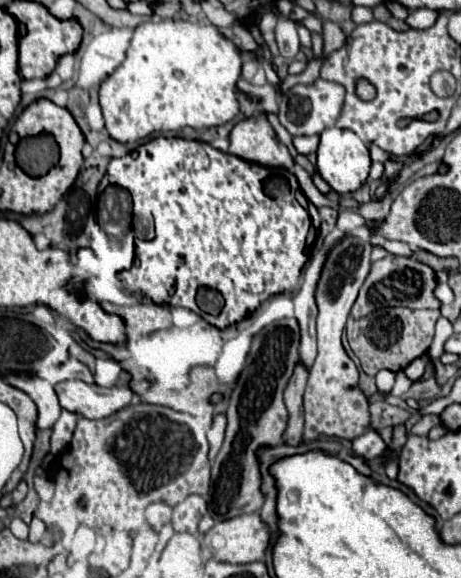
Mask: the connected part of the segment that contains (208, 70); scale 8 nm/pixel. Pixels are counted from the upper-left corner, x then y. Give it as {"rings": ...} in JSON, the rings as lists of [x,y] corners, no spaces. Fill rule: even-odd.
{"rings":[[[163,19],[159,23],[147,21],[143,25],[139,25],[133,33],[131,45],[127,49],[127,59],[101,83],[101,91],[99,91],[99,103],[103,109],[103,117],[105,117],[105,129],[107,133],[119,141],[119,143],[131,143],[137,141],[141,137],[147,137],[153,131],[179,131],[183,127],[193,127],[193,129],[201,129],[201,127],[217,127],[223,125],[227,121],[231,121],[237,113],[239,113],[239,101],[237,101],[237,81],[241,77],[241,51],[235,45],[233,39],[225,37],[215,25],[211,23],[203,23],[203,21],[187,21],[187,19]]]}

